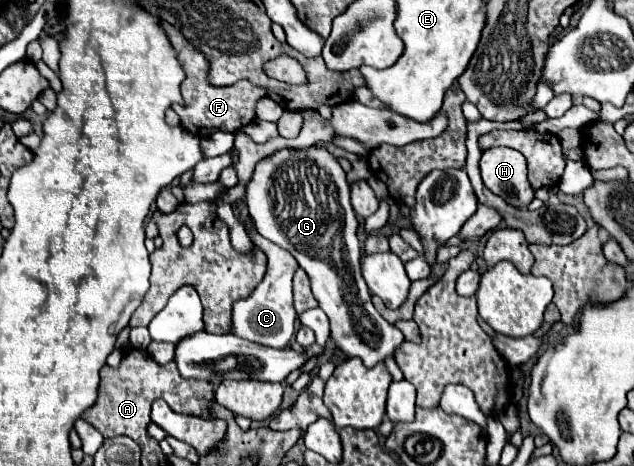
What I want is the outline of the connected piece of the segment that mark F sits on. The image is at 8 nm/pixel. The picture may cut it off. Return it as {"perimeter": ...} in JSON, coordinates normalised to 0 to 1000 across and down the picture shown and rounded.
{"perimeter":[[[260,54],[260,67],[273,92],[273,101],[279,105],[282,114],[282,131],[295,157],[292,174],[285,178],[285,204],[289,204],[289,225],[285,230],[276,230],[273,225],[273,238],[285,251],[285,268],[289,277],[295,277],[298,285],[304,290],[317,290],[317,294],[326,294],[330,281],[361,281],[361,285],[371,285],[377,273],[383,268],[393,268],[399,255],[402,255],[402,221],[409,212],[415,212],[421,204],[421,195],[390,170],[383,174],[374,174],[361,187],[339,187],[330,178],[326,170],[326,122],[308,105],[289,75],[285,67],[276,58],[276,54]]]}

